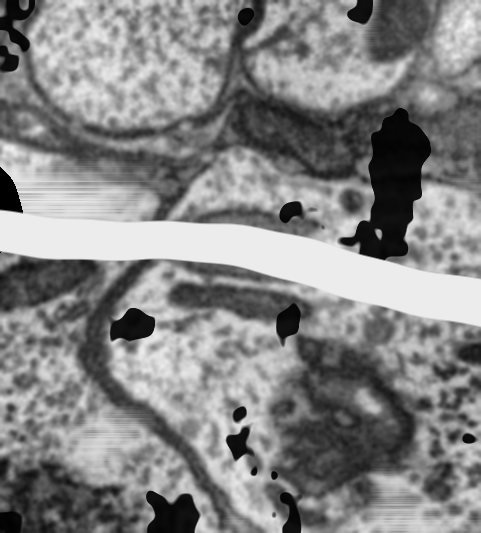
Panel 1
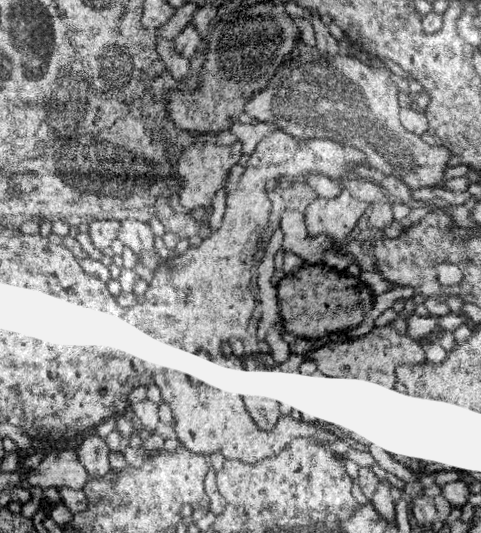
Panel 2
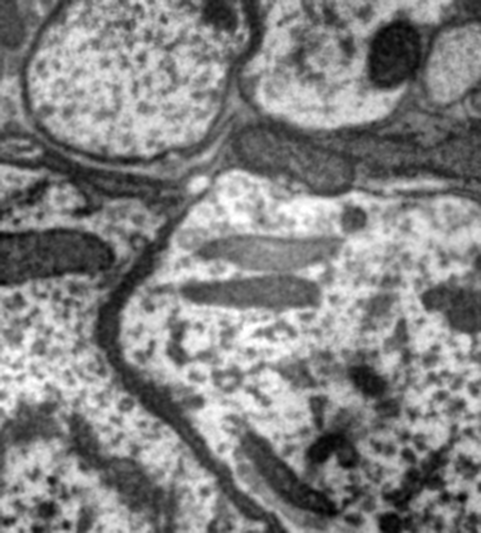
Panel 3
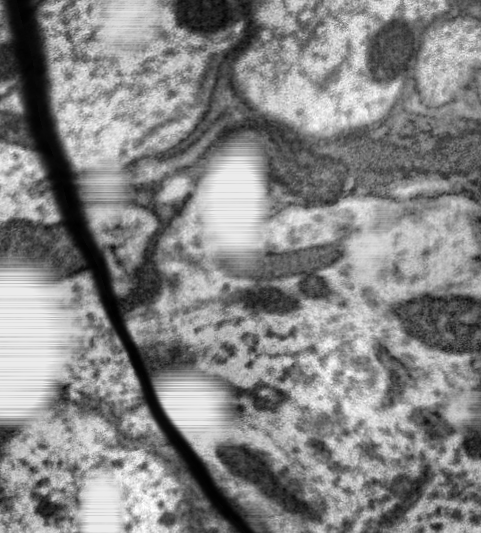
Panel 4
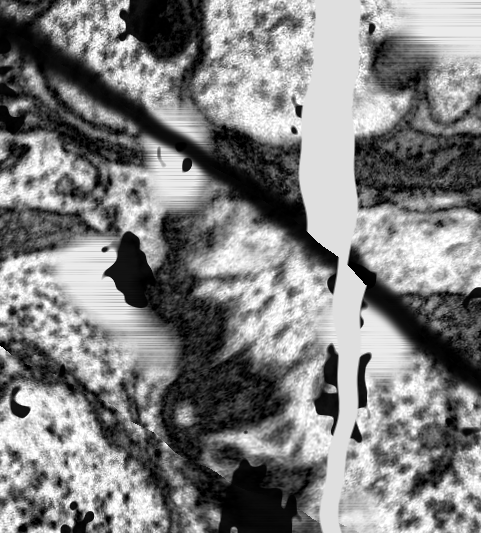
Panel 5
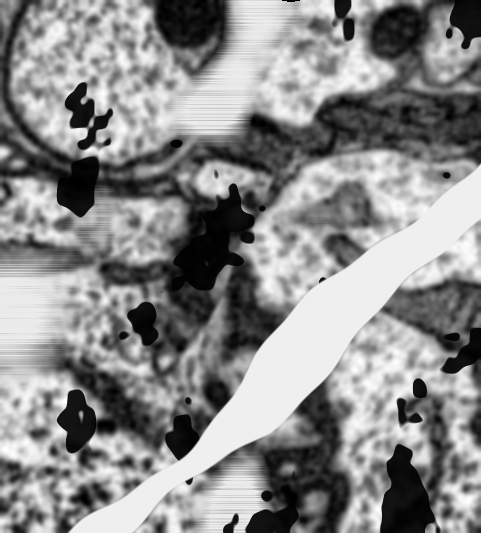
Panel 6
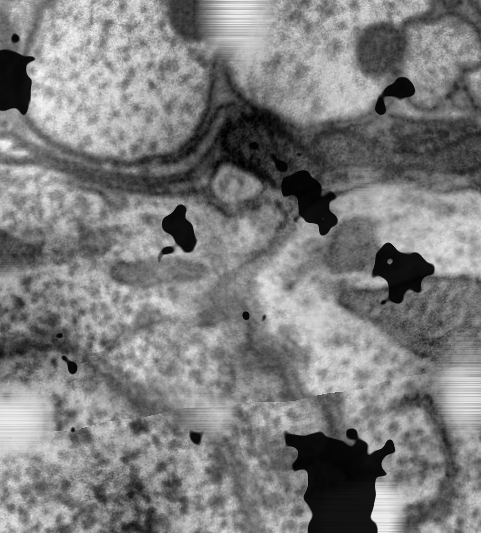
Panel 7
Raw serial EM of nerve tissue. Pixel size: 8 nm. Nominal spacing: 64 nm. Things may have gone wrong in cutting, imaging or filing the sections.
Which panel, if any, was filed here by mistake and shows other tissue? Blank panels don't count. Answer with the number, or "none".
2

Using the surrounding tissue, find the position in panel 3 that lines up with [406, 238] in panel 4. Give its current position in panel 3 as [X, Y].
[415, 229]

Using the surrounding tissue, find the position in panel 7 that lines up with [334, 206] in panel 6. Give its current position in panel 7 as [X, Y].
[328, 253]

